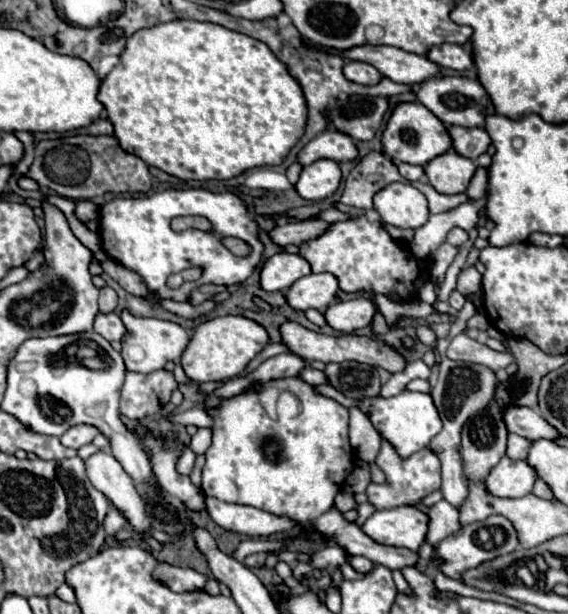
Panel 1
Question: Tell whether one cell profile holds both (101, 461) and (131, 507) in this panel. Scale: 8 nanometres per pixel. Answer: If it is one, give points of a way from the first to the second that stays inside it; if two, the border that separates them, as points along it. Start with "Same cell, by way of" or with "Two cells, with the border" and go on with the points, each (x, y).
Same cell, by way of (104, 482)

